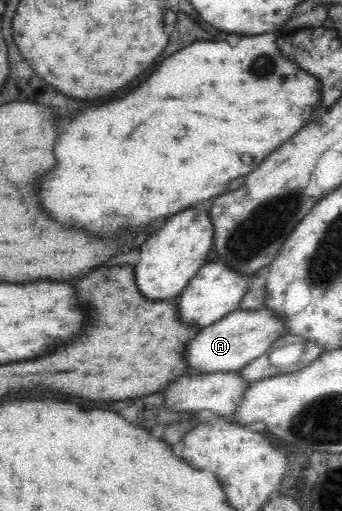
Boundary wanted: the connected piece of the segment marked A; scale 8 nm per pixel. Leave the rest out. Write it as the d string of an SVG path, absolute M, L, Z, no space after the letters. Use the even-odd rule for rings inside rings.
M268 308L231 311L184 343L188 371L198 374L238 371L268 351L268 347L285 334L286 326Z

